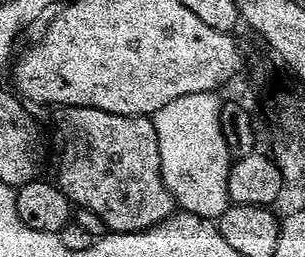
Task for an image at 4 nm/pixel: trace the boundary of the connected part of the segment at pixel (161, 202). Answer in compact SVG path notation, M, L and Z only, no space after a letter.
M60 107L55 116L55 132L59 135L59 177L57 183L59 189L71 199L72 205L84 208L87 212L92 212L97 219L103 220L104 229L112 232L140 232L146 228L157 226L163 220L168 220L176 211L177 205L169 194L165 182L161 178L161 154L159 153L159 143L157 142L157 130L155 129L154 119L145 116L122 116L113 114L105 110L96 108L65 108Z

